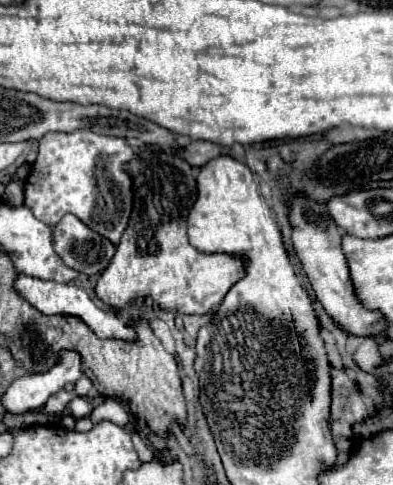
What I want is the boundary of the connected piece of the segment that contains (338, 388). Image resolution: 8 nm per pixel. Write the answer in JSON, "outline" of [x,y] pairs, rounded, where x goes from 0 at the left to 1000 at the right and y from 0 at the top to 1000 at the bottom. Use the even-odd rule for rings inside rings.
{"outline":[[[845,761],[845,856],[840,856],[840,868],[845,868],[845,897],[850,897],[850,913],[865,926],[885,926],[885,938],[891,938],[891,918],[896,918],[896,880],[916,868],[926,868],[936,856],[931,856],[931,831],[916,814],[916,806],[906,802],[901,786],[880,773],[880,765],[870,761]]]}

